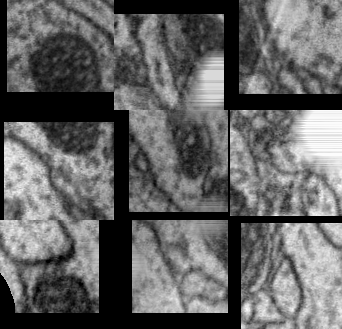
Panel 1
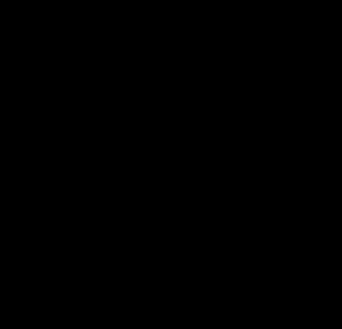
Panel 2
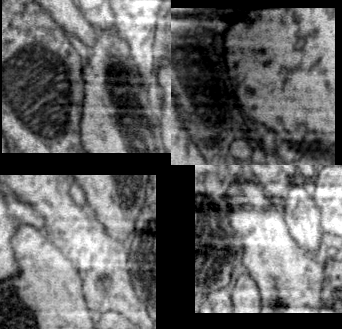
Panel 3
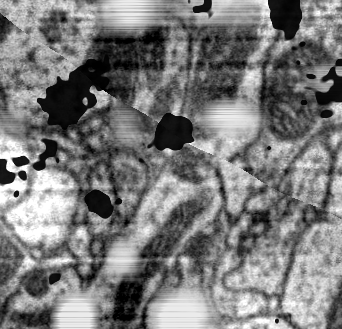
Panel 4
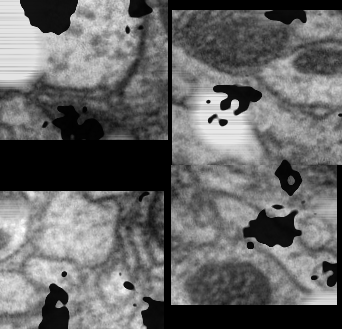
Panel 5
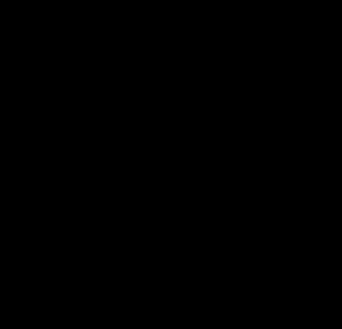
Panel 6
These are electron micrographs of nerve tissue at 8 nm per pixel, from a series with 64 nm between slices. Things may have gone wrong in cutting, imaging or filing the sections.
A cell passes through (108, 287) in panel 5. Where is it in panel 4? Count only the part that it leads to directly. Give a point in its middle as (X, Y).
(129, 172)

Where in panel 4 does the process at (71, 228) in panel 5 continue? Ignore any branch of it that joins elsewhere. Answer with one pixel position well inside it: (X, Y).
(43, 220)

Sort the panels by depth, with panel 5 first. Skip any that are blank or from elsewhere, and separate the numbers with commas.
5, 1, 3, 4

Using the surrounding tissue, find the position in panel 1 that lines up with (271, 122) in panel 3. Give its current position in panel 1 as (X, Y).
(314, 65)

